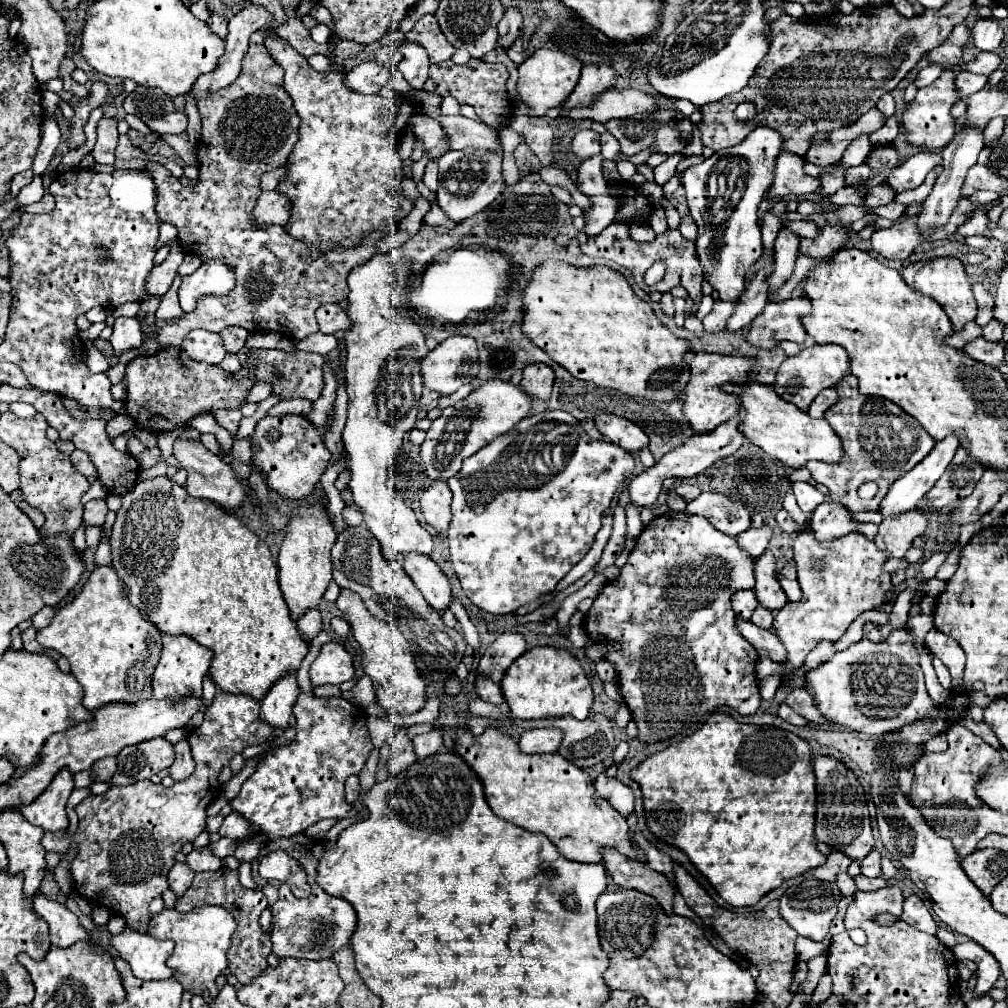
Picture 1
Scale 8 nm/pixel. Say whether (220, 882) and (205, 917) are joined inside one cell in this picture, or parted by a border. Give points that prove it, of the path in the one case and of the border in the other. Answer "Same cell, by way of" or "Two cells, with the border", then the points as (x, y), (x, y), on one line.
Two cells, with the border (175, 908), (178, 912), (190, 913), (202, 906), (219, 906), (233, 915), (237, 928), (231, 937), (231, 946), (226, 954), (228, 968)

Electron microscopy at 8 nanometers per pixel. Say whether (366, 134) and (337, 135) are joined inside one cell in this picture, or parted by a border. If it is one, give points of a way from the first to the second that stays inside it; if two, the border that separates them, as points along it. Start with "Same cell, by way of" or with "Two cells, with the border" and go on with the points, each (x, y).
Same cell, by way of (352, 140)

